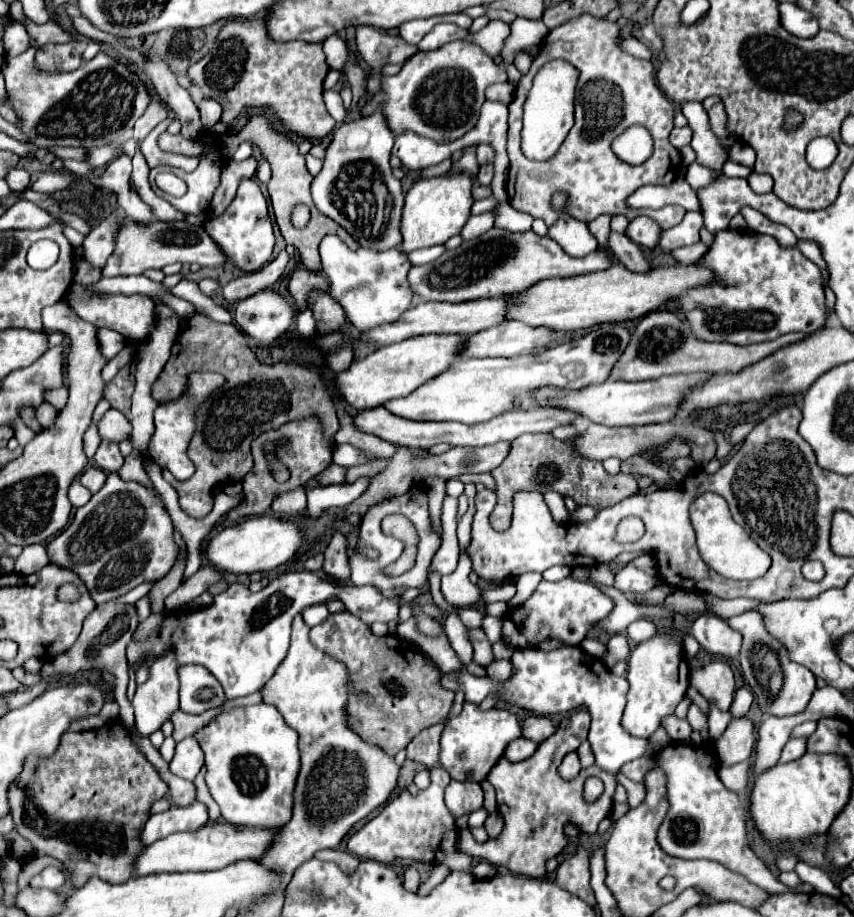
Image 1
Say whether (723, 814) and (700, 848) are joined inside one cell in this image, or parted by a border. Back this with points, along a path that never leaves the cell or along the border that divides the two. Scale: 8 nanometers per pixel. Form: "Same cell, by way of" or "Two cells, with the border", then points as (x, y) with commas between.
Same cell, by way of (706, 848)

